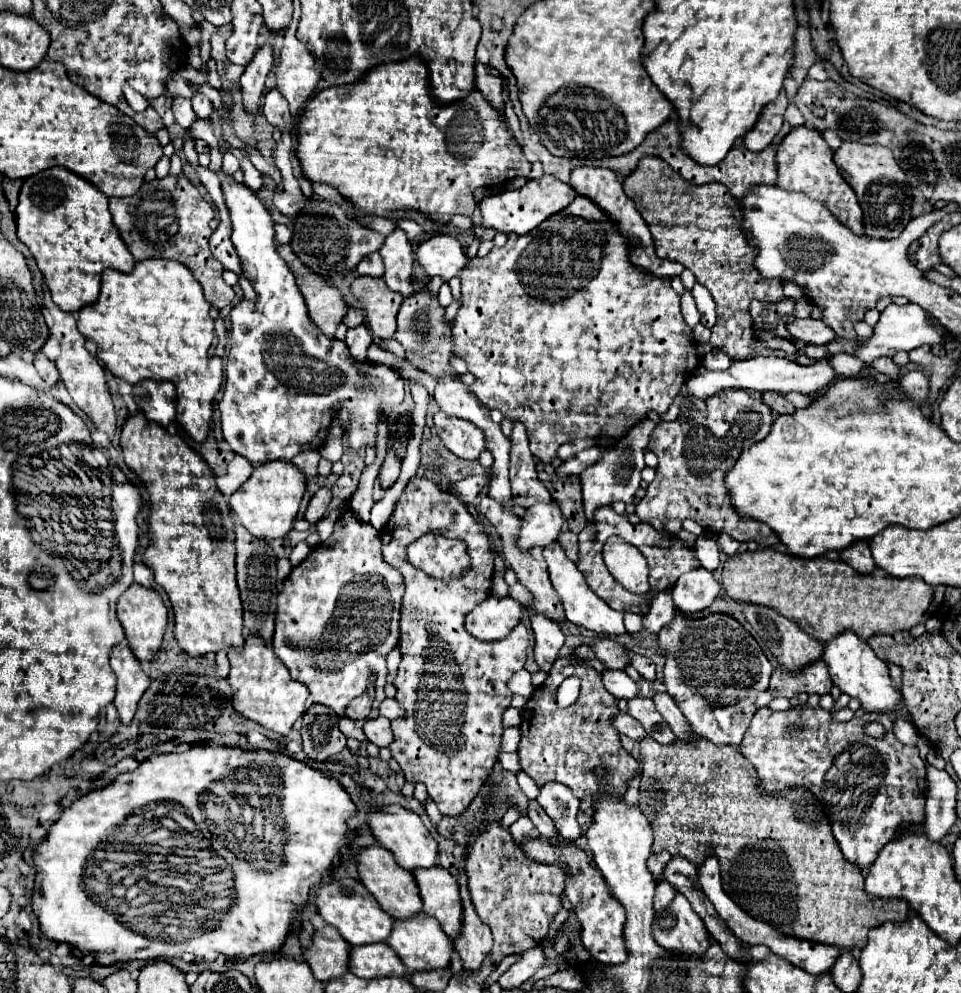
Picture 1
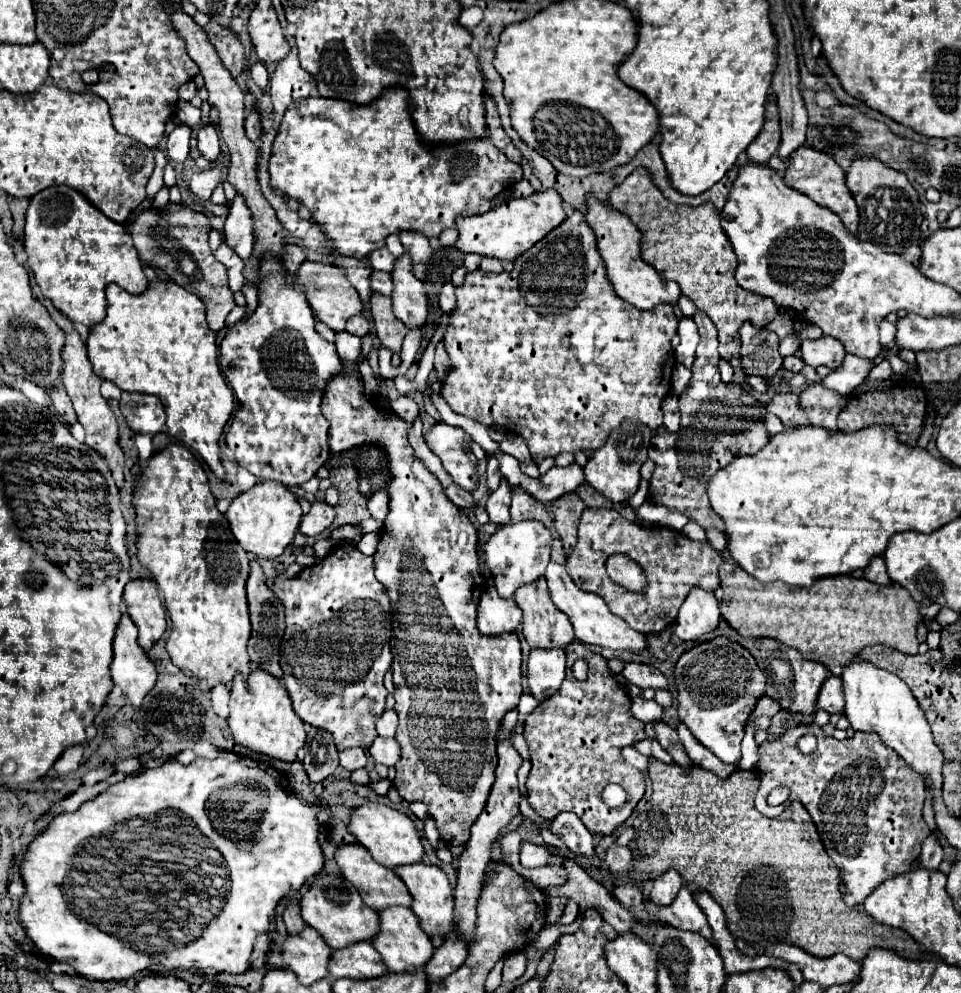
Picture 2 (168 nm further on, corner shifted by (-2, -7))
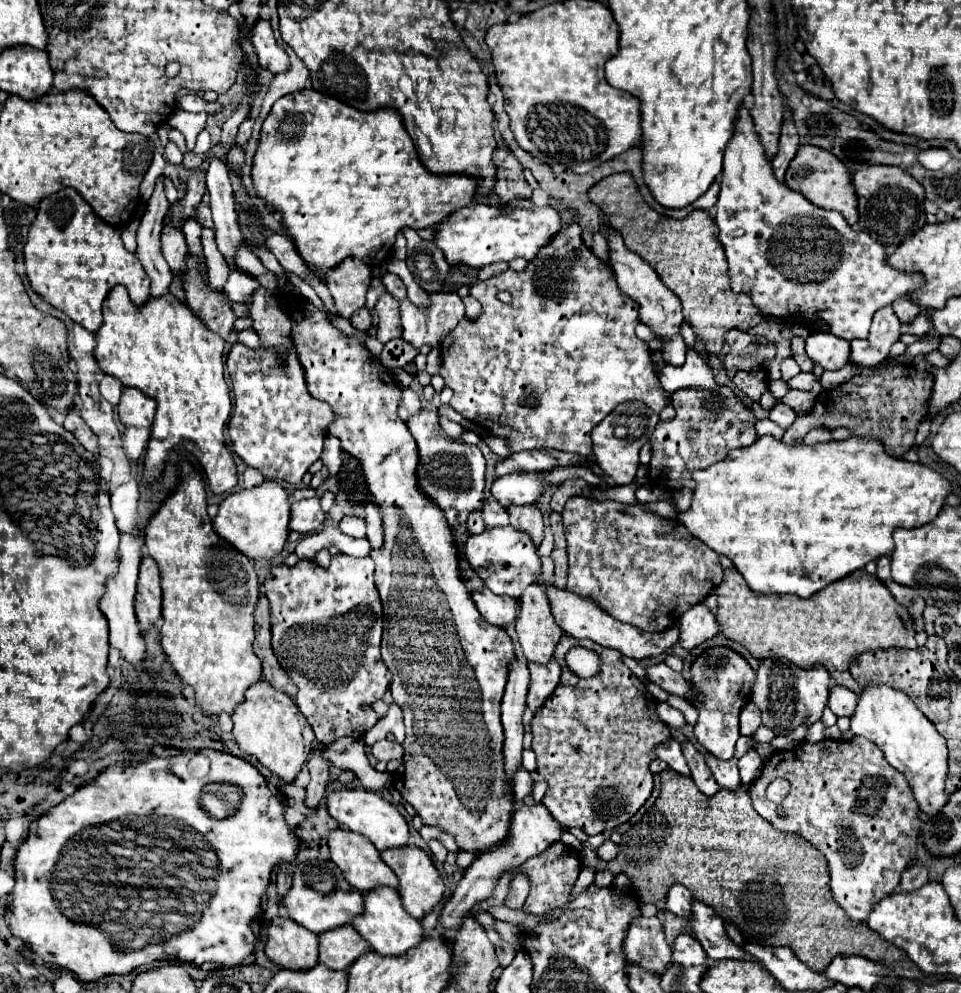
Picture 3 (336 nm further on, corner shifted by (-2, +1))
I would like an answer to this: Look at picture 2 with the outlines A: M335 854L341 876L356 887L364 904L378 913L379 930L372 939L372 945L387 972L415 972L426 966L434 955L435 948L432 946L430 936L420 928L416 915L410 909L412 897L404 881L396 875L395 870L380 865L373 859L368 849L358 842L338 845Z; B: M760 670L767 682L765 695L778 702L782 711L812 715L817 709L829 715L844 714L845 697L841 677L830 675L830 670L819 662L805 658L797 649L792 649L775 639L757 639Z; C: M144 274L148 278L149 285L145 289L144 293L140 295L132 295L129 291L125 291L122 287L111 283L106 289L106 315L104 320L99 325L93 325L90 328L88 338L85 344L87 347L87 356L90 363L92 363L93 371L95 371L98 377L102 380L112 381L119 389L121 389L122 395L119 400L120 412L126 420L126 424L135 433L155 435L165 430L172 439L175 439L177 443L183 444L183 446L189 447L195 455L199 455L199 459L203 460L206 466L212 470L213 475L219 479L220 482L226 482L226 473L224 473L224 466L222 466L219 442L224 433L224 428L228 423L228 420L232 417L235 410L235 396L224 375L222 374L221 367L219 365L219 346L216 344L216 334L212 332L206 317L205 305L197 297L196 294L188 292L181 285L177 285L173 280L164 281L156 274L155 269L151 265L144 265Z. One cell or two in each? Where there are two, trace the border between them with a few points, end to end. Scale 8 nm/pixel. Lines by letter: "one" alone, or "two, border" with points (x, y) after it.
A: two, border (409, 907), (395, 904), (381, 908), (377, 912)
B: two, border (829, 674), (819, 688), (816, 698), (817, 708)
C: two, border (123, 392), (134, 391), (153, 394), (163, 405), (166, 416), (165, 429)

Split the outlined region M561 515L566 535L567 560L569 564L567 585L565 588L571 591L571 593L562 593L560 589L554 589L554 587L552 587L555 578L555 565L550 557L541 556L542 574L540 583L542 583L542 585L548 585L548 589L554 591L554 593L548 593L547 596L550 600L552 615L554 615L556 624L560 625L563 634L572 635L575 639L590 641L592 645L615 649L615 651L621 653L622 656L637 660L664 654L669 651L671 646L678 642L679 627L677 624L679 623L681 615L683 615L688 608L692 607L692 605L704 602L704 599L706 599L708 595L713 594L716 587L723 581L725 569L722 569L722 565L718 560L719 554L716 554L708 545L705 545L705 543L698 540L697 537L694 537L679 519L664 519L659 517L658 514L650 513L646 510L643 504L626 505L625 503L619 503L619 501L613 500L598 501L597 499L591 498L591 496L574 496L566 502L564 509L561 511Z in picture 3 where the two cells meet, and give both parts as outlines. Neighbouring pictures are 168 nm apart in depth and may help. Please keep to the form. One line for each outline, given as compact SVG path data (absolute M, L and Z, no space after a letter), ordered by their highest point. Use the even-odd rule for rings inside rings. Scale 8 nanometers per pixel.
M574 496L566 502L564 509L561 511L561 515L566 535L567 560L569 564L567 585L565 588L578 595L588 596L588 598L593 599L602 609L610 613L612 618L622 623L628 623L629 625L649 632L660 632L663 629L675 627L679 623L681 615L688 608L696 603L704 602L704 599L708 595L713 594L716 587L723 581L725 569L722 569L722 565L718 560L719 554L716 554L708 545L705 545L697 537L694 537L679 519L664 519L659 517L658 514L650 513L646 510L643 504L626 505L625 503L619 503L619 501L613 500L598 501L597 499L591 498L591 496Z
M541 556L541 562L542 574L540 583L542 583L542 585L548 585L548 589L554 591L554 593L548 593L547 596L550 600L550 606L552 607L552 615L554 615L556 624L562 628L563 634L572 635L575 639L590 641L592 645L615 649L615 651L621 653L622 656L637 660L664 654L669 651L671 646L678 642L678 626L663 629L663 631L660 632L644 631L643 629L612 618L610 613L602 609L600 605L593 599L588 598L588 596L578 595L573 592L562 593L560 589L554 589L554 587L552 587L555 578L554 562L550 557L546 556Z

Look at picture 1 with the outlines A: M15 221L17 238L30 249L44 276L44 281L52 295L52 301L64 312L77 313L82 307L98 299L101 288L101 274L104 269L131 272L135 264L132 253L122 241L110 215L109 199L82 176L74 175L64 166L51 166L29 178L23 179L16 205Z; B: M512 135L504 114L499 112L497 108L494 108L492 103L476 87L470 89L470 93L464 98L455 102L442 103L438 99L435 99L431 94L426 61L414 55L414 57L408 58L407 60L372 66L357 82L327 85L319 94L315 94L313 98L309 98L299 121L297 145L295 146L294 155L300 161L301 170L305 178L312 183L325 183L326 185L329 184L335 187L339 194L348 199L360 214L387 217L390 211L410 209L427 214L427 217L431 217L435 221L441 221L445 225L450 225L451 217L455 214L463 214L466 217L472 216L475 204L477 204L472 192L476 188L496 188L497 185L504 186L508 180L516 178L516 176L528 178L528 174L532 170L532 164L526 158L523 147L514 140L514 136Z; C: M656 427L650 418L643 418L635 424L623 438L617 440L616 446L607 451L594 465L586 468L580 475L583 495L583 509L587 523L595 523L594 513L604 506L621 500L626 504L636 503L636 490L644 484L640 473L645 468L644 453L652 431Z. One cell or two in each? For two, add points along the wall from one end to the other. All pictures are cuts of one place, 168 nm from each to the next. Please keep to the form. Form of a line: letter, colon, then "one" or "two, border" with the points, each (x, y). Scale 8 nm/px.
A: one
B: one
C: one

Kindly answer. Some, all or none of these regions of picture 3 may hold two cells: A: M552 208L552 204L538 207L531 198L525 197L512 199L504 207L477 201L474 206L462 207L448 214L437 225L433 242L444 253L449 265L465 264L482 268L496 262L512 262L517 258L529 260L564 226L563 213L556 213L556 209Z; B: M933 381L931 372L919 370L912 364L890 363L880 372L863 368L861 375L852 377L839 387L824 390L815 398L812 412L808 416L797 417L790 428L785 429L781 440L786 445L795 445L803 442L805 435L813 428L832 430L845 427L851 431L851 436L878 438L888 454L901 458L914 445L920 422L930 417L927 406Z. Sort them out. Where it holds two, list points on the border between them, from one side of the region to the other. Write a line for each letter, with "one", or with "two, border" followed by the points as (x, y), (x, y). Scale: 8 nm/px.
A: one
B: one

